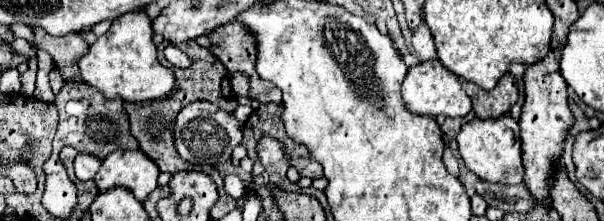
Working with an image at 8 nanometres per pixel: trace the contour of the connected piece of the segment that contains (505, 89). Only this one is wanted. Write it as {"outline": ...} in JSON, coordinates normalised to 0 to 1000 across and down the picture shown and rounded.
{"outline":[[[836,335],[816,407],[800,407],[783,371],[767,371],[770,425],[783,452],[790,534],[826,534],[856,462],[856,389],[846,335]]]}

